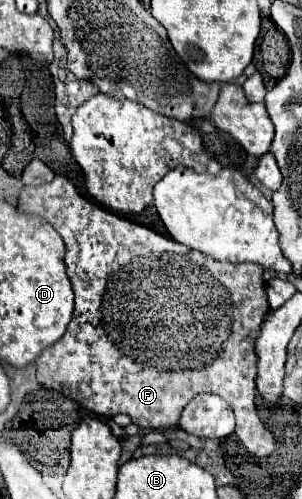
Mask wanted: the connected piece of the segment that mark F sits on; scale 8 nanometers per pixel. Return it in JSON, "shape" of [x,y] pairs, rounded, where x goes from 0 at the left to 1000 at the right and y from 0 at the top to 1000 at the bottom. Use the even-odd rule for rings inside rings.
{"shape":[[[182,353],[175,365],[149,369],[149,373],[76,373],[70,389],[63,389],[63,409],[56,409],[63,425],[96,425],[96,429],[136,429],[202,473],[209,485],[222,493],[222,509],[215,509],[215,529],[222,529],[222,549],[235,557],[242,569],[242,585],[248,585],[248,625],[242,625],[242,641],[222,653],[222,665],[209,669],[209,677],[195,685],[182,685],[175,693],[162,693],[162,701],[136,705],[136,717],[123,717],[116,733],[123,733],[123,762],[136,774],[169,778],[182,786],[242,794],[242,802],[255,802],[262,810],[275,810],[288,822],[328,830],[328,834],[354,834],[374,838],[381,830],[427,830],[434,842],[467,854],[467,858],[560,858],[560,854],[586,854],[593,850],[593,834],[613,818],[613,810],[632,802],[632,794],[666,790],[666,786],[712,786],[725,794],[738,794],[772,826],[778,826],[781,856],[778,872],[791,874],[791,882],[811,890],[811,898],[825,902],[825,910],[838,914],[891,914],[911,902],[911,878],[904,870],[877,858],[877,850],[864,846],[858,830],[851,830],[851,814],[844,814],[844,749],[851,749],[851,713],[844,713],[844,681],[858,673],[864,661],[864,645],[877,637],[877,629],[891,625],[884,613],[884,593],[877,593],[877,565],[864,557],[871,537],[831,525],[798,525],[798,529],[765,529],[765,525],[719,525],[705,521],[705,513],[685,513],[659,501],[619,497],[566,477],[546,477],[533,469],[520,469],[513,461],[493,461],[467,449],[427,445],[401,433],[381,433],[374,425],[334,417],[328,409],[275,397],[255,377],[209,353]]]}

